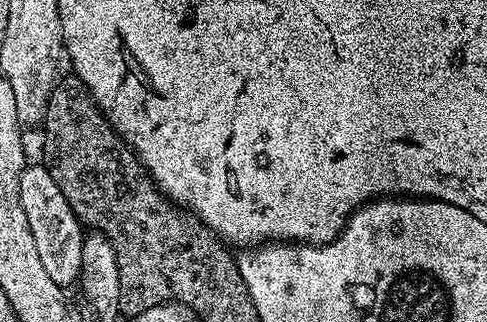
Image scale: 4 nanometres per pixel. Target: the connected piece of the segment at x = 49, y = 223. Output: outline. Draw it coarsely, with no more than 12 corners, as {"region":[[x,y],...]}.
{"region":[[46,166],[24,167],[21,209],[58,287],[79,278],[85,231]]}

